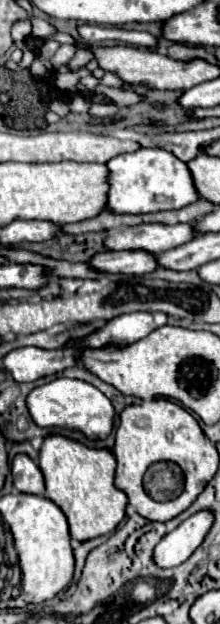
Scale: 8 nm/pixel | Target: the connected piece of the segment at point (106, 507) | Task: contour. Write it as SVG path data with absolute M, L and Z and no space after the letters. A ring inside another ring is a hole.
M52 433L44 437L38 465L46 481L44 497L54 501L62 509L68 519L72 539L86 541L110 533L124 519L128 497L114 485L116 457L112 449L94 449L76 439Z

